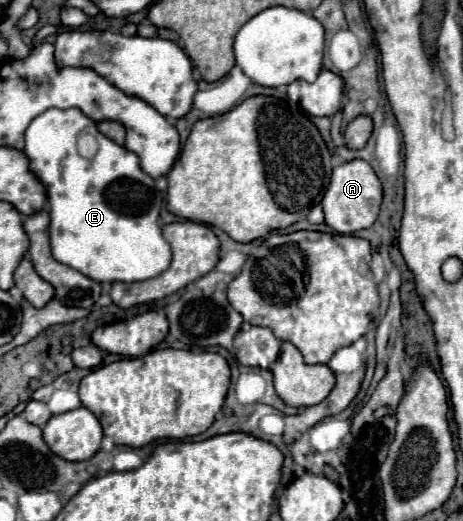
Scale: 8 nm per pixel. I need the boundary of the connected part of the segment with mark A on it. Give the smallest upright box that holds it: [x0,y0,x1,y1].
[322,160,382,234]

